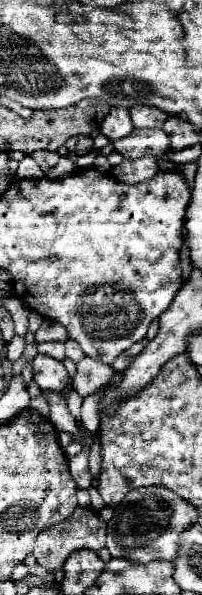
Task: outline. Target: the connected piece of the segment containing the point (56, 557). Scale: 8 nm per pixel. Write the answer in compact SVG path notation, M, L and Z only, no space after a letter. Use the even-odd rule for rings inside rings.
M77 507L71 515L71 519L63 521L63 523L57 523L45 531L39 533L39 537L35 539L35 549L33 549L33 555L37 559L37 563L49 571L59 571L63 569L67 557L73 553L73 551L79 551L79 549L91 549L91 551L99 551L105 547L105 529L107 529L107 523L89 507Z

